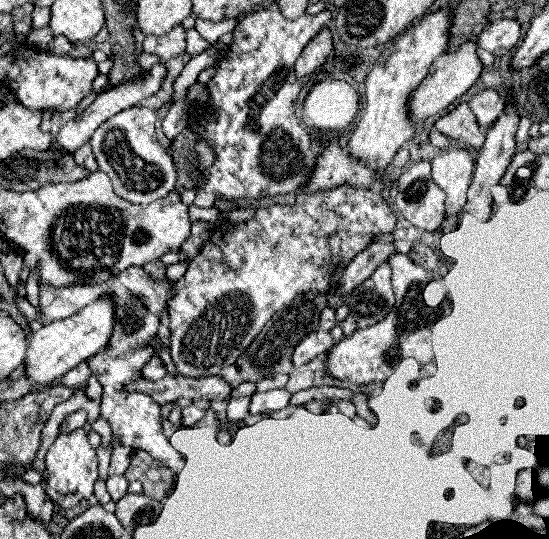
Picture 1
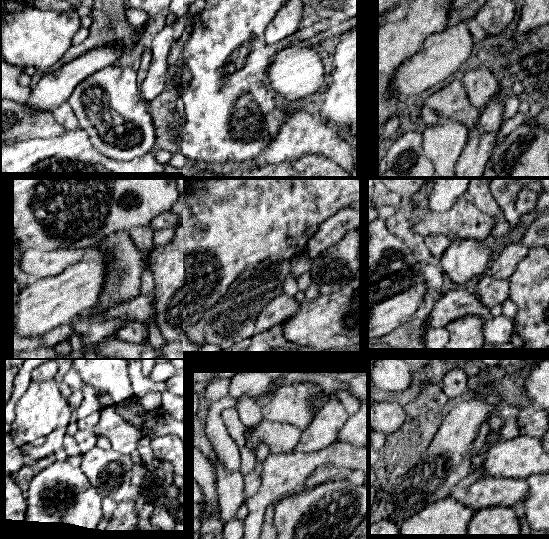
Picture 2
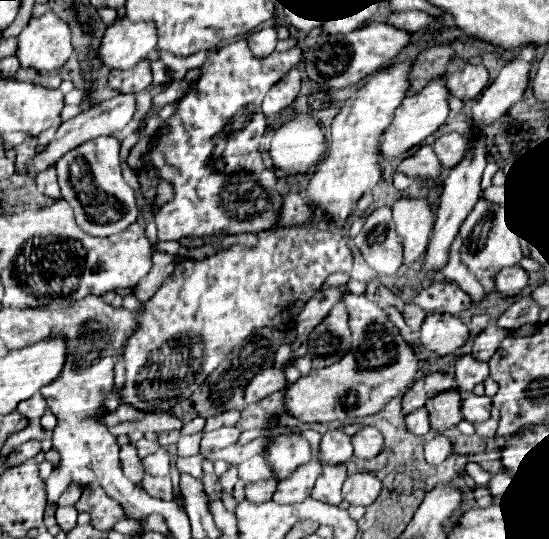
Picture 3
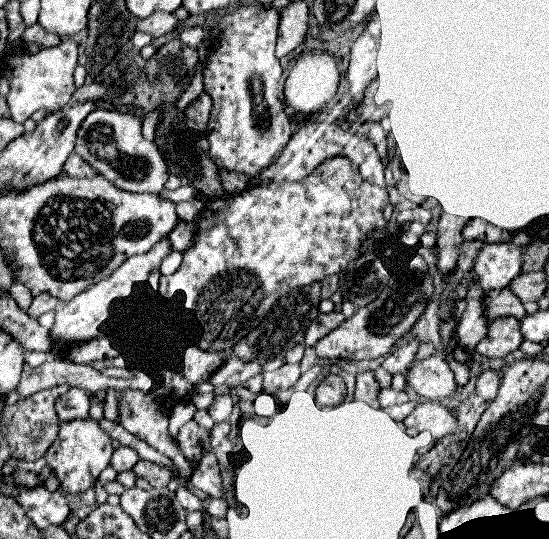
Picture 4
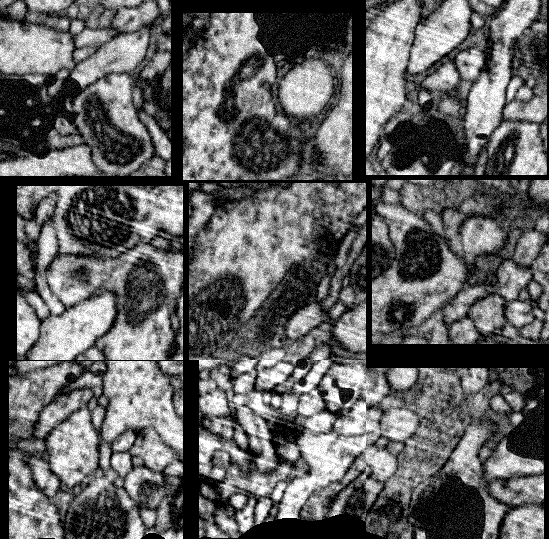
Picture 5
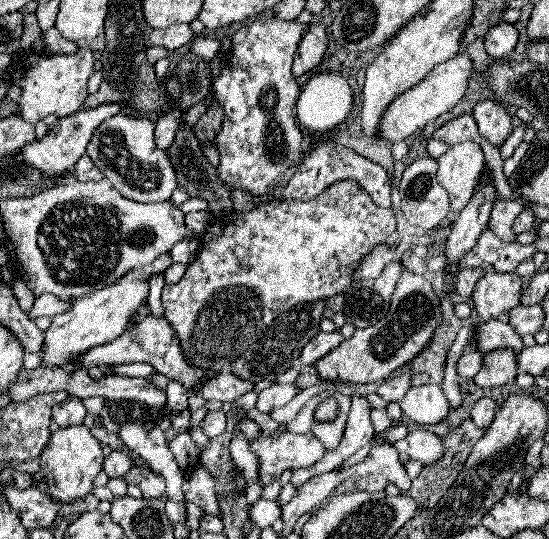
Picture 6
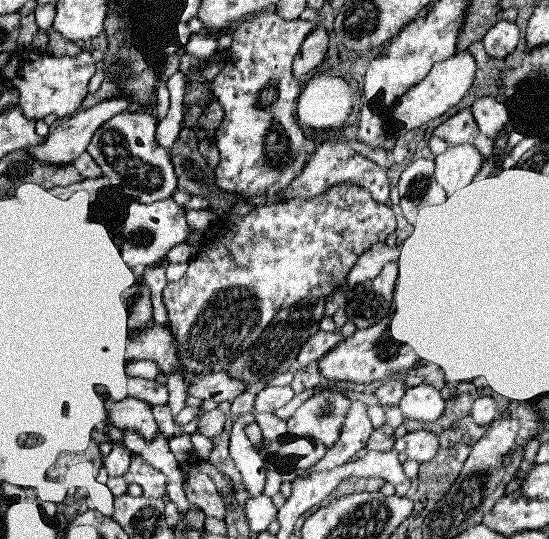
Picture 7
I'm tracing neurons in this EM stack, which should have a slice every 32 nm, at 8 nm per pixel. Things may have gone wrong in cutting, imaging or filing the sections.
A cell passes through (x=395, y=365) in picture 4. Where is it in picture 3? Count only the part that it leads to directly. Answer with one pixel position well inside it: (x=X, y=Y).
(x=336, y=448)

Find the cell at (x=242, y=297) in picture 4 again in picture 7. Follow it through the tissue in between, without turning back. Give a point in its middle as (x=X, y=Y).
(x=250, y=266)

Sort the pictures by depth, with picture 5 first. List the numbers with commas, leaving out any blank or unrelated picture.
5, 3, 1, 2, 7, 6, 4

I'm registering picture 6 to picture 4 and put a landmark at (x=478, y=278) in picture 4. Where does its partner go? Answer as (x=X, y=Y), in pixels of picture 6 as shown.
(x=480, y=308)

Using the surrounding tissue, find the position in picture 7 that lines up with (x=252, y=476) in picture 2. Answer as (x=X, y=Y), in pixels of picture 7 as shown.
(x=278, y=492)

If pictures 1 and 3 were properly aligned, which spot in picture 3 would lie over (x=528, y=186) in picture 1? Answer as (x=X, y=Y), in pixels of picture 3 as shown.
(x=489, y=233)

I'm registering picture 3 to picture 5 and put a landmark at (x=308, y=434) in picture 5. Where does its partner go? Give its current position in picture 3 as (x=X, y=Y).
(x=247, y=501)

